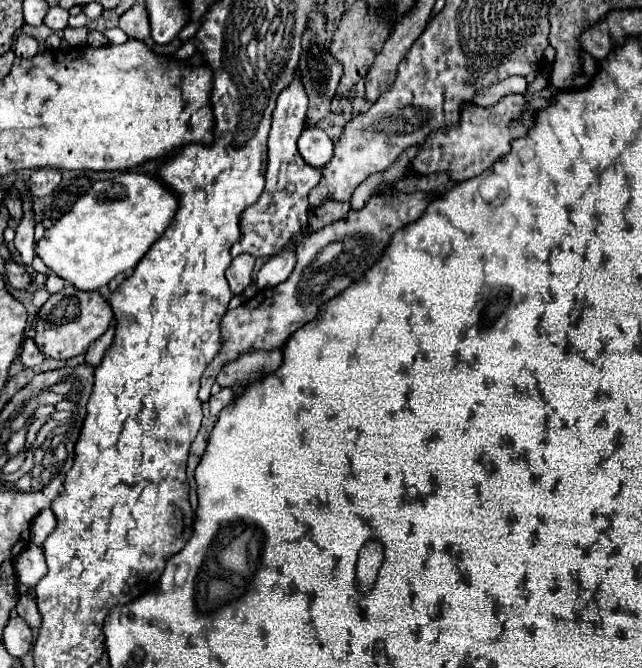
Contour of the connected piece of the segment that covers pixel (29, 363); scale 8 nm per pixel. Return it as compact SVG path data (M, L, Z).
M26 337L26 339L24 339L24 343L22 343L20 361L22 361L22 365L24 365L24 367L38 367L38 365L44 361L44 355L40 355L40 353L36 351L36 345L32 343L32 339L30 339L30 337Z

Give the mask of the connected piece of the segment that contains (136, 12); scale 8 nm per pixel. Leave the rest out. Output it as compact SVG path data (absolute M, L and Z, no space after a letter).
M144 1L132 5L126 13L120 15L120 29L130 37L130 39L148 39L150 37L150 23L148 23L148 11Z

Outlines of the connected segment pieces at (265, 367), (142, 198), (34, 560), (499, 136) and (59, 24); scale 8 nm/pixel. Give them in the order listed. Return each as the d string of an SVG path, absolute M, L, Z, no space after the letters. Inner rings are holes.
M248 351L238 355L234 361L226 363L220 373L216 375L216 383L220 387L232 387L236 383L246 385L248 381L254 381L266 373L272 373L272 369L282 363L282 351Z
M122 173L108 181L96 181L70 211L62 213L36 243L36 255L44 265L80 291L96 291L118 273L138 265L146 251L162 237L178 207L176 197L156 179L142 173Z
M28 545L16 559L16 577L20 583L28 583L28 587L34 587L44 575L46 575L46 561L42 555L42 547Z
M504 95L498 103L490 107L472 107L464 105L460 111L460 121L454 127L442 127L426 137L426 141L418 147L416 157L412 159L412 167L416 173L436 173L436 171L450 171L454 181L464 181L468 177L480 175L496 159L510 151L510 141L526 135L528 127L532 127L534 113L524 111L526 99L524 95Z
M50 7L44 25L54 31L62 31L68 25L68 11L64 11L62 7Z

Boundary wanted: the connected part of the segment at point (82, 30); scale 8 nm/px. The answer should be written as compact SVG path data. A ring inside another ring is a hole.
M66 27L64 29L64 39L72 45L72 47L82 47L86 45L86 35L88 35L88 29L86 27Z

